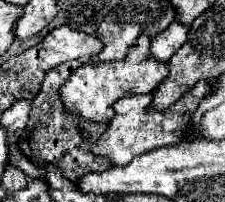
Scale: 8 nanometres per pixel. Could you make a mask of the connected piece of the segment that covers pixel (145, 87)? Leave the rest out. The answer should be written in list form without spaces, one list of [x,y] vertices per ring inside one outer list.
[[[147,35],[139,37],[137,45],[129,49],[123,61],[107,61],[107,63],[87,63],[73,71],[69,81],[61,87],[63,103],[69,111],[81,113],[83,119],[89,121],[109,121],[115,115],[113,103],[131,93],[153,93],[157,85],[167,77],[167,63],[157,61],[149,53],[151,39]]]

